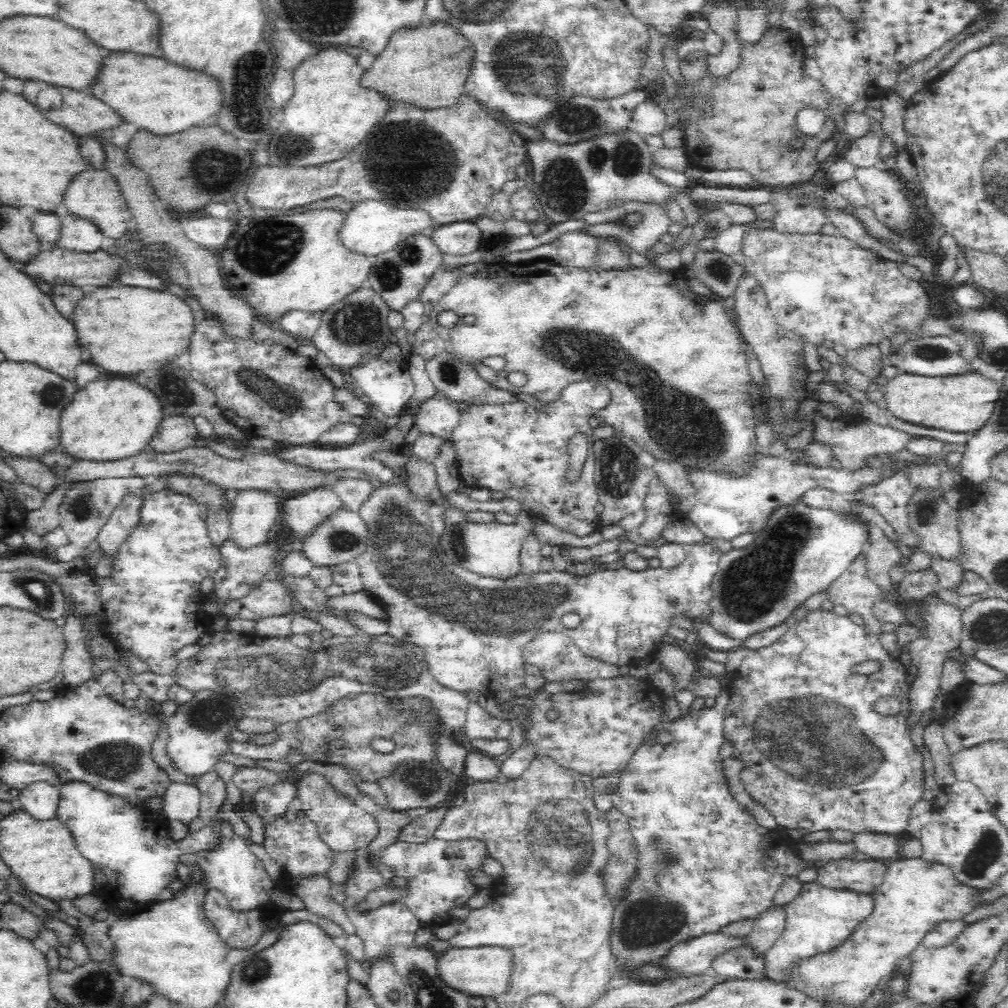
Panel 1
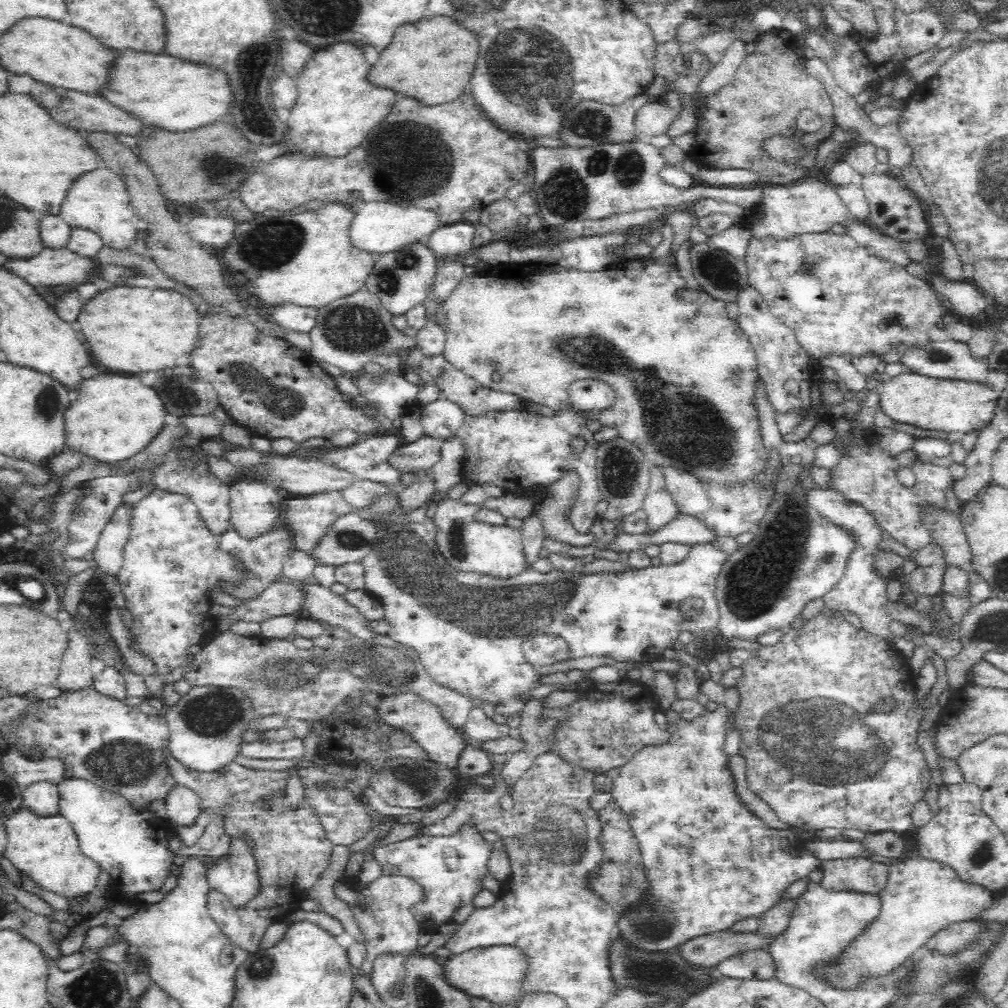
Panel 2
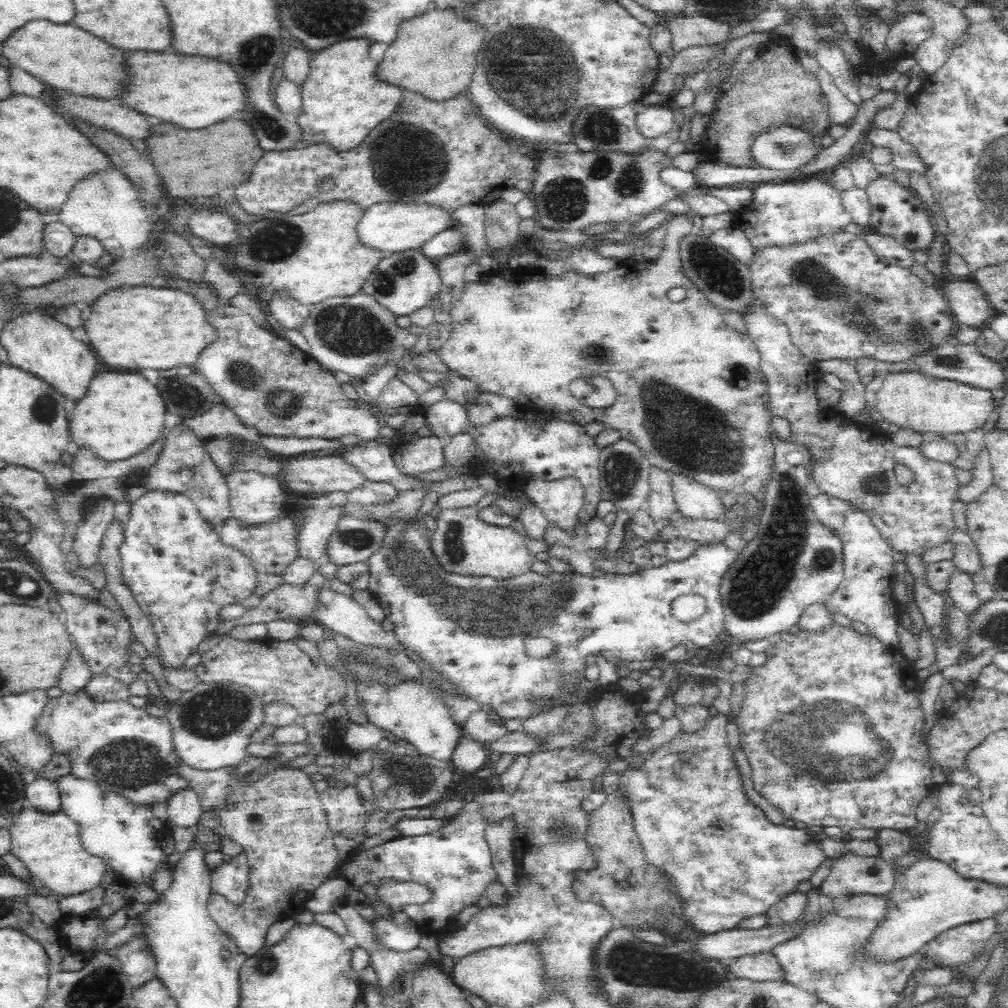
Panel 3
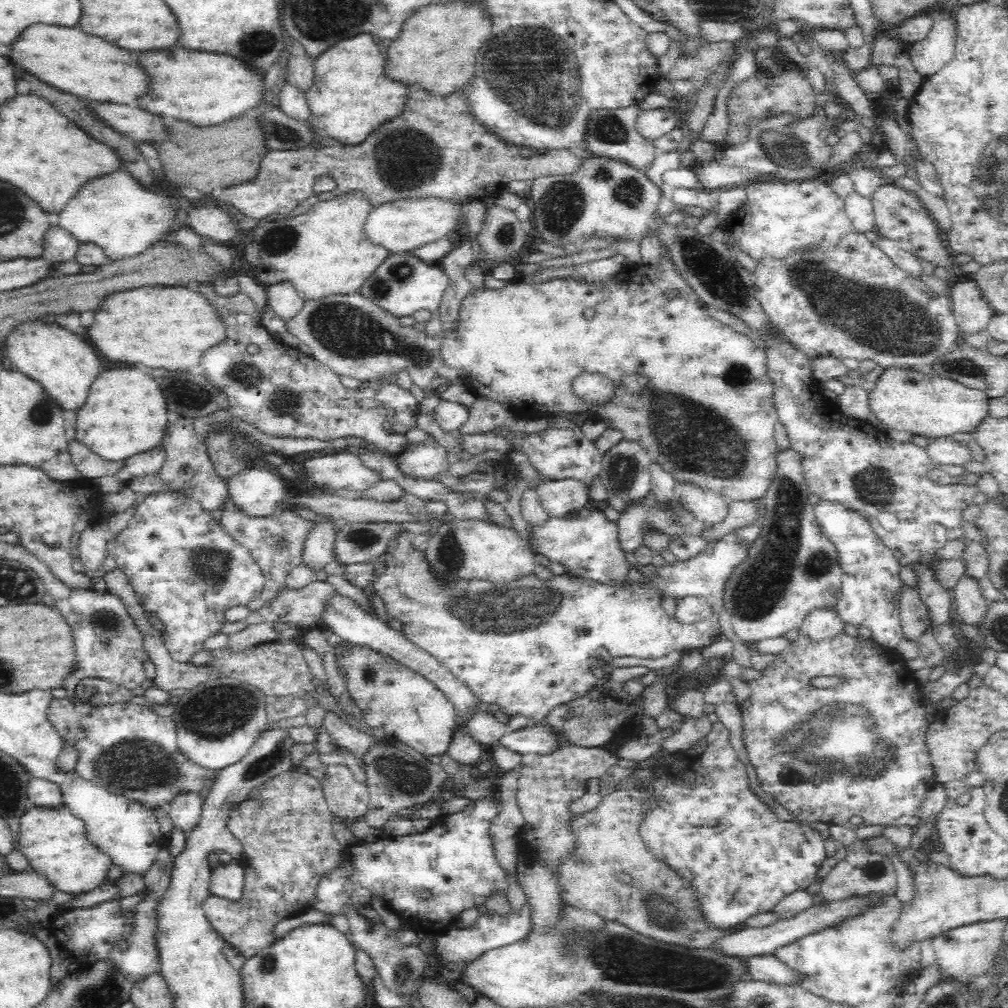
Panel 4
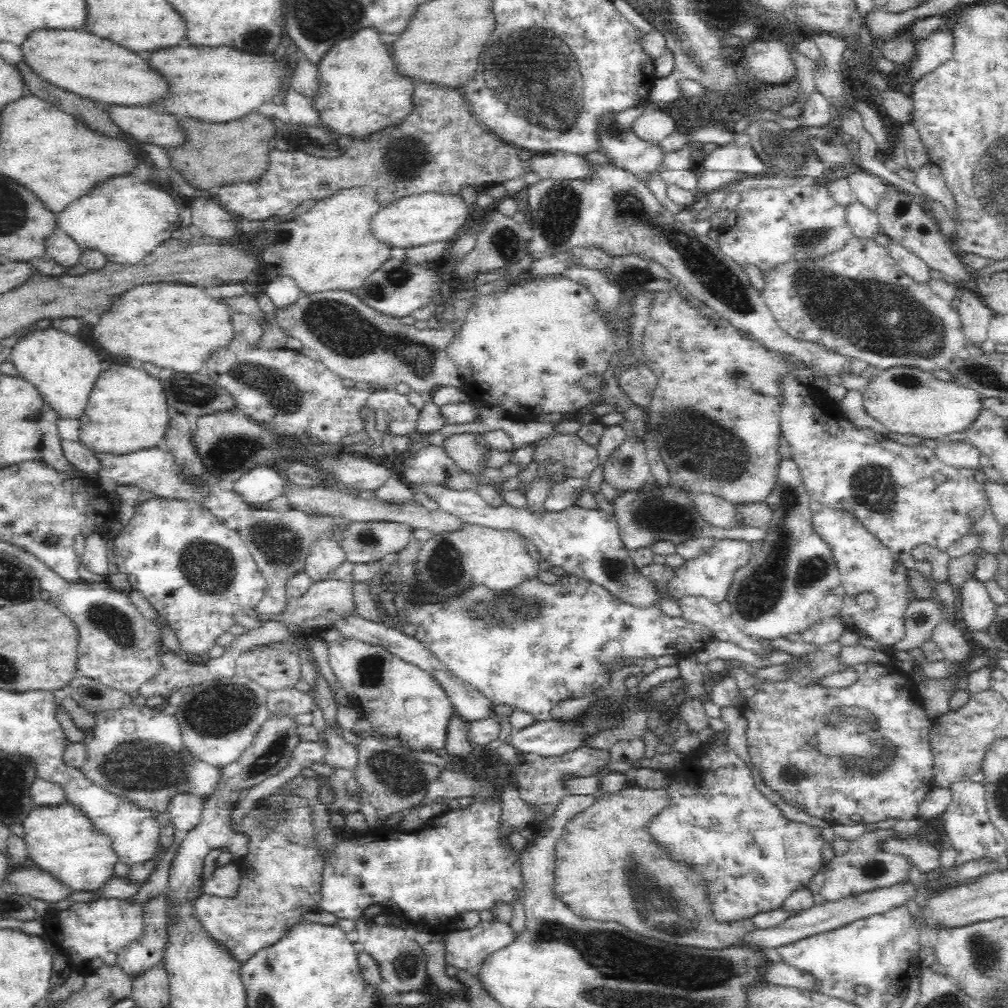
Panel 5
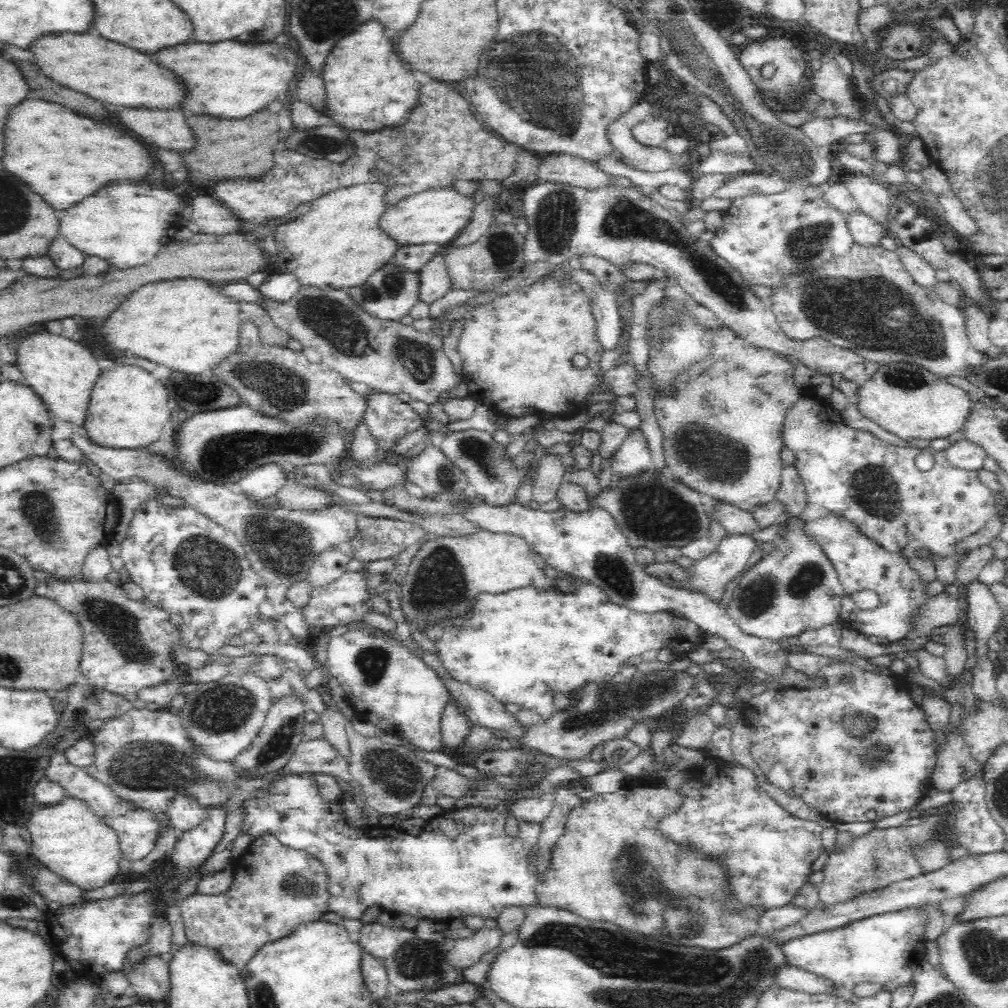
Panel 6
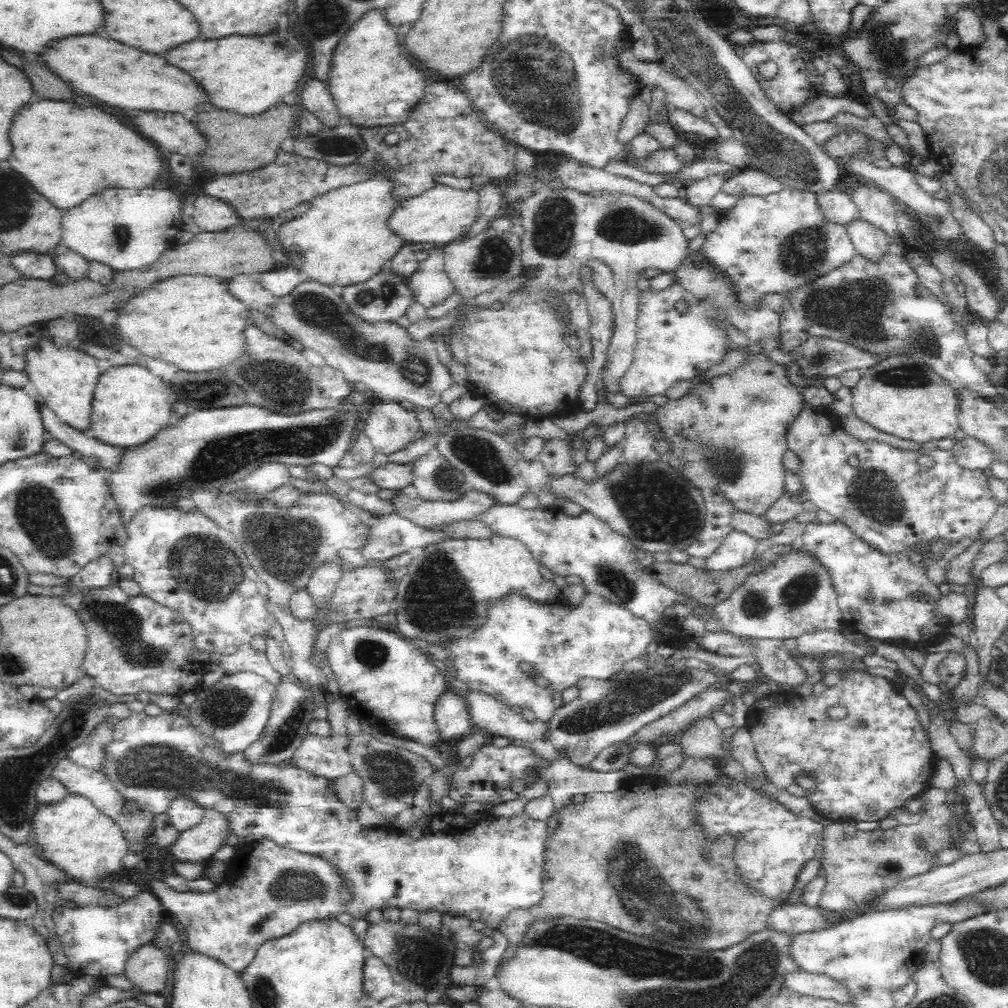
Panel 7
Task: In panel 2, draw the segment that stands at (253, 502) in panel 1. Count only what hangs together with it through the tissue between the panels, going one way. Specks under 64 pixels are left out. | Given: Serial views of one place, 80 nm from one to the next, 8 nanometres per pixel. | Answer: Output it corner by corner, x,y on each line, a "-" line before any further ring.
240,480
229,487
231,523
244,540
256,540
273,530
280,516
282,495
261,482

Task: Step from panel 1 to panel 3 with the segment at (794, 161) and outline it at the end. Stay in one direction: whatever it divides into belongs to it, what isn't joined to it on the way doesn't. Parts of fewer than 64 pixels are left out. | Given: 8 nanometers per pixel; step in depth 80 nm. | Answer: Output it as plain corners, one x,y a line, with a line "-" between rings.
773,34
763,50
750,62
748,70
742,72
726,92
719,92
699,140
700,154
707,161
726,166
761,168
752,155
754,140
762,132
786,124
797,125
812,136
824,134
831,127
828,103
817,76
804,68
791,38

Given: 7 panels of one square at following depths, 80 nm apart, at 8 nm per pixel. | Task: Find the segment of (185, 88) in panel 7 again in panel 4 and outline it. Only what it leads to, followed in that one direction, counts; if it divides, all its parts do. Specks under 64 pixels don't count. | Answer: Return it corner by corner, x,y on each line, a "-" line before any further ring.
44,22
30,24
10,44
8,56
38,80
90,100
126,104
132,100
132,96
136,96
136,92
144,92
144,76
140,76
140,70
136,68
136,64
132,64
134,56
130,52
120,50
106,40
90,36
76,26
62,28

